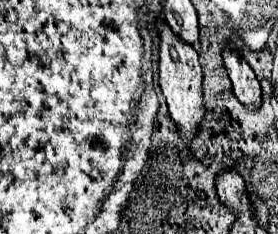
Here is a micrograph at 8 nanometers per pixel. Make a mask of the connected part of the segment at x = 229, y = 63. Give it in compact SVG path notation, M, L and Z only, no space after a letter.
M226 48L224 50L224 66L228 70L228 76L232 80L234 96L240 100L242 106L248 108L260 108L262 106L262 92L256 74L248 66L246 60L242 60L240 52Z

